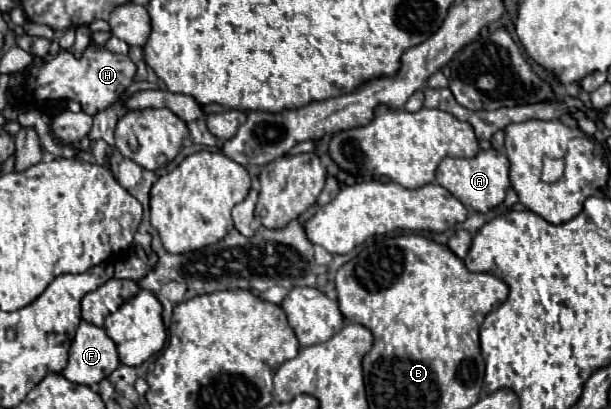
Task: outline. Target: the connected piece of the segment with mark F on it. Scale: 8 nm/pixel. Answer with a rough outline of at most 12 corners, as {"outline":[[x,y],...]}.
{"outline":[[81,321],[61,371],[93,385],[119,367],[103,327]]}

